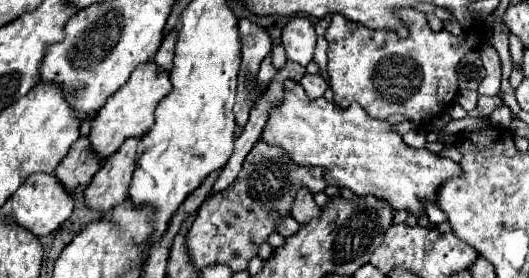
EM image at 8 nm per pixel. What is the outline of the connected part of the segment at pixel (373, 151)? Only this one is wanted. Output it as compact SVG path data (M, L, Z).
M285 82L285 100L281 108L277 106L271 110L269 124L265 126L261 140L265 140L267 144L283 146L291 160L301 166L323 166L327 184L337 188L349 188L357 196L375 196L379 200L389 202L389 206L395 208L395 212L407 210L415 218L425 214L423 200L437 202L437 192L445 180L463 176L461 166L457 162L453 162L451 158L437 156L427 148L417 150L407 146L399 132L395 132L385 120L369 118L359 104L351 104L347 110L343 110L325 98L311 100L305 96L305 90L295 82Z

